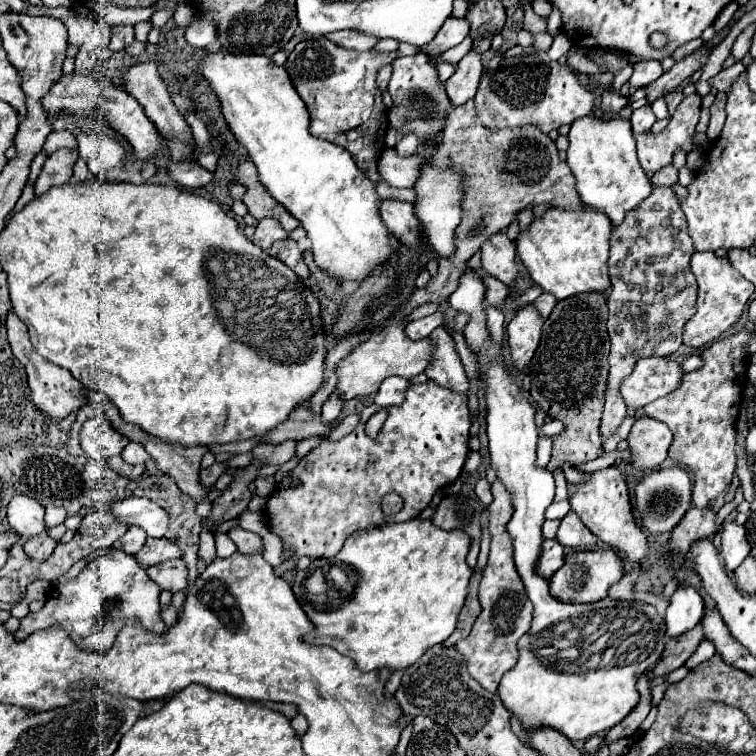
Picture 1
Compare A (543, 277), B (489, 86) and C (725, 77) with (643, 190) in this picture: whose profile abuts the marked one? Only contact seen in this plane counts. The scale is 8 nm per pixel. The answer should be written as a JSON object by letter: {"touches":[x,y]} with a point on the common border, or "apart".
{"A":{"touches":[603,213]},"B":{"touches":[581,117]},"C":"apart"}

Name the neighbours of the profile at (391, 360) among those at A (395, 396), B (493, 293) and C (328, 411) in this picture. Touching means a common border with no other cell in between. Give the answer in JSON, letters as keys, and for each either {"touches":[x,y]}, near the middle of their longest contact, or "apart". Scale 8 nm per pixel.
{"A":{"touches":[388,377]},"B":"apart","C":{"touches":[340,394]}}

